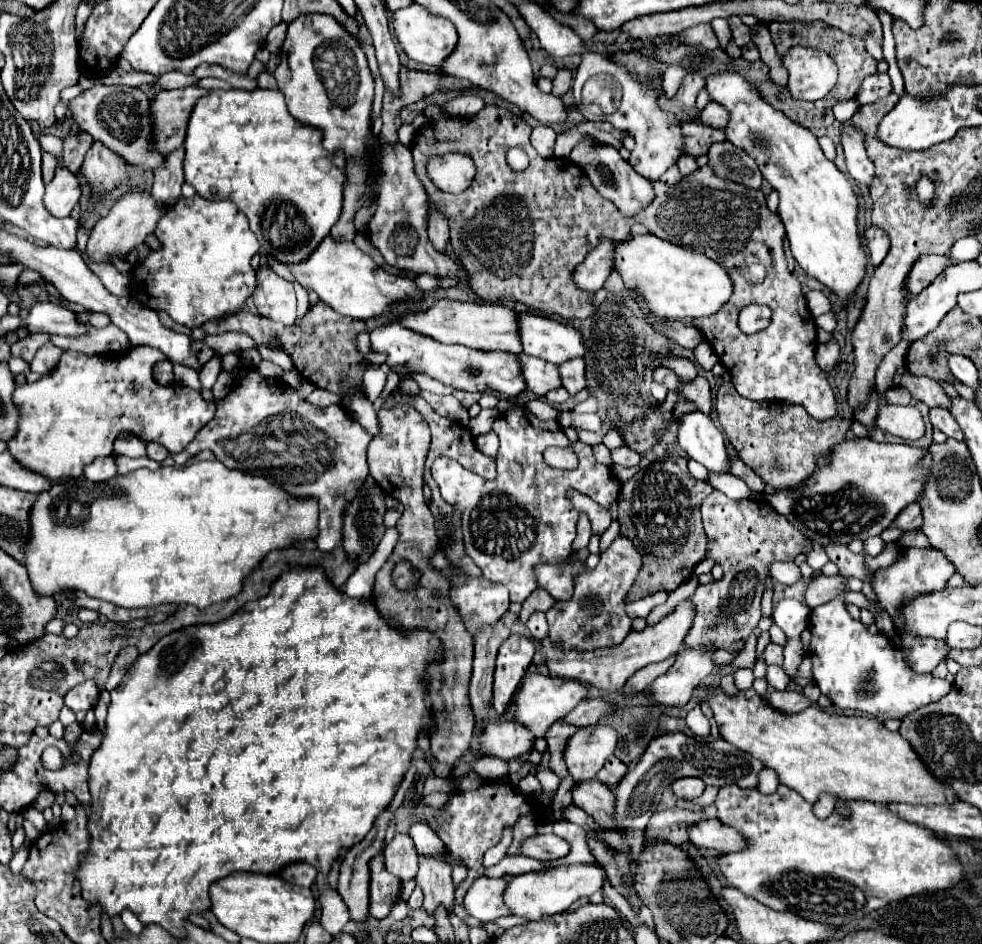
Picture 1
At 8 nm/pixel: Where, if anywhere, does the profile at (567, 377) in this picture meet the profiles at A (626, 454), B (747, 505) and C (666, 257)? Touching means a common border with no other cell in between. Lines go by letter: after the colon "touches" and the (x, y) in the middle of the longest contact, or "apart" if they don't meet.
A: apart
B: apart
C: apart

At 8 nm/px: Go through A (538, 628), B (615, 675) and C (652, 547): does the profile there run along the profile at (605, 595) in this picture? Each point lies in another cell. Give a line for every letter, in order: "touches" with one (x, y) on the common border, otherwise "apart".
A: touches (547, 624)
B: touches (586, 649)
C: touches (641, 564)

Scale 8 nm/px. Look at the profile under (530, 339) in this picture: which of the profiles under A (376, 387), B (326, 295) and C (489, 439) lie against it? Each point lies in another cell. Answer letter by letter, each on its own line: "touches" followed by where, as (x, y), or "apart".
A: apart
B: apart
C: apart

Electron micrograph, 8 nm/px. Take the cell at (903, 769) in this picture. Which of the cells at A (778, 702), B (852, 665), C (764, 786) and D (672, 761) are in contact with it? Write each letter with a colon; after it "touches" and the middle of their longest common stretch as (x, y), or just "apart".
A: touches (785, 711)
B: touches (874, 718)
C: touches (774, 772)
D: touches (742, 751)

